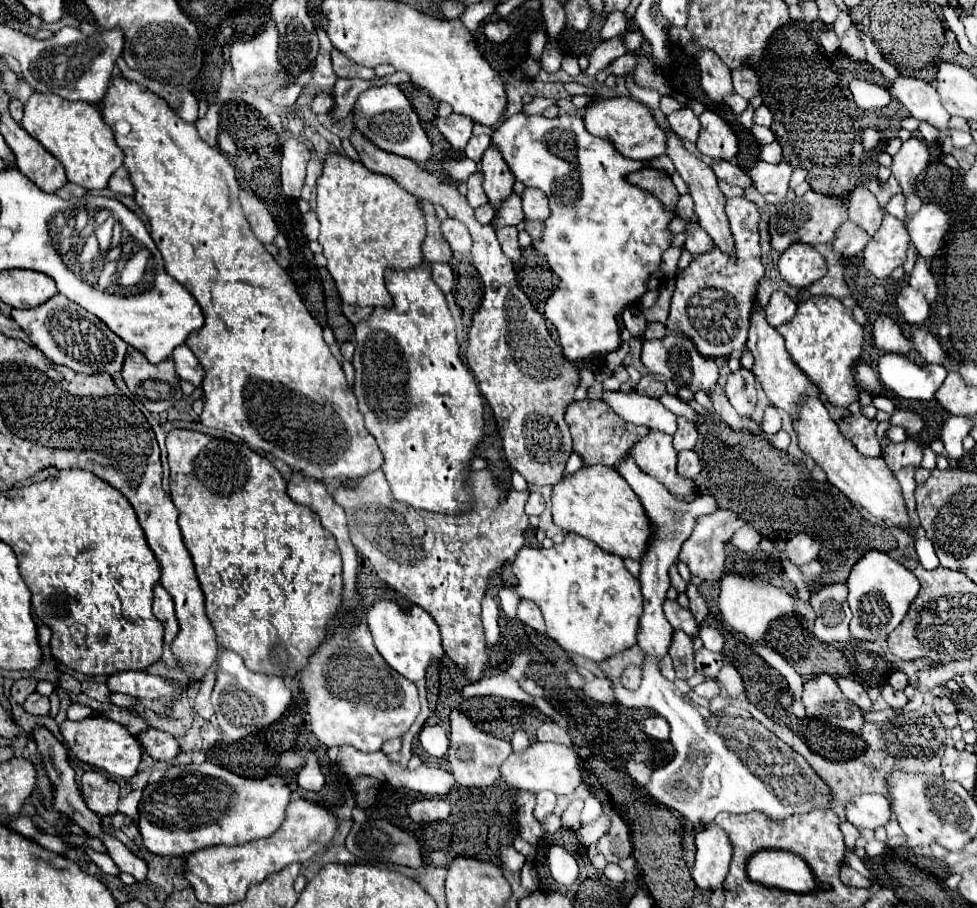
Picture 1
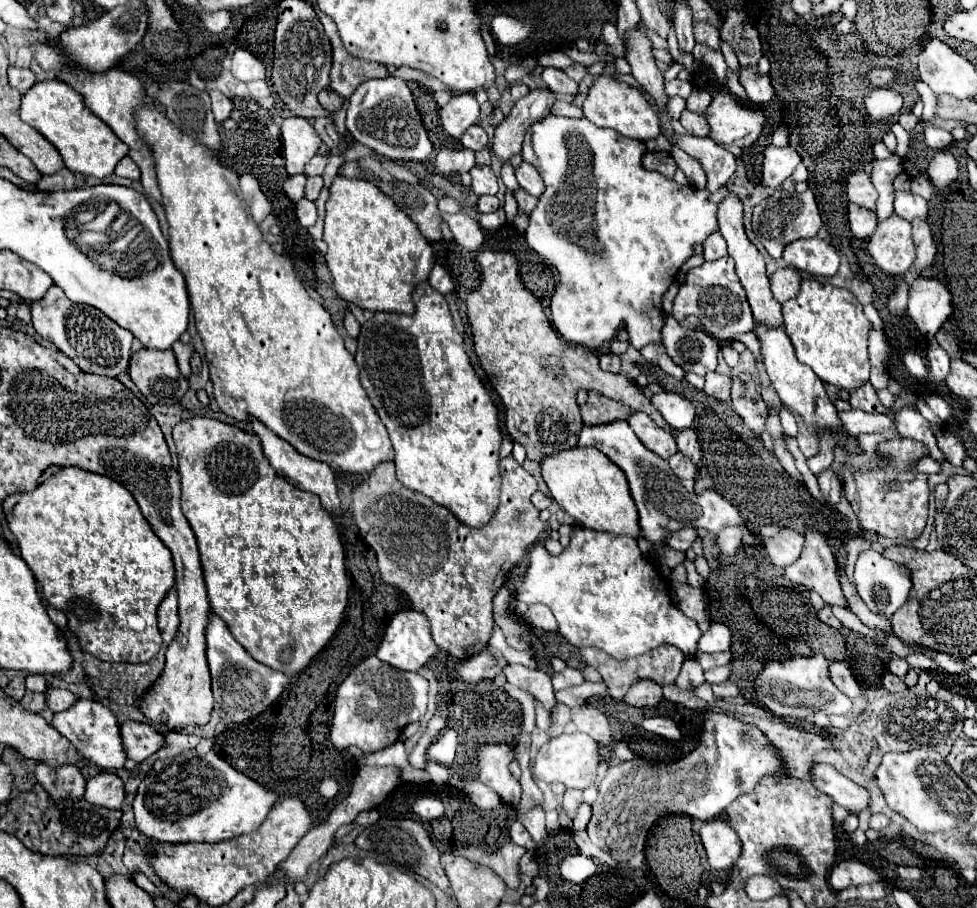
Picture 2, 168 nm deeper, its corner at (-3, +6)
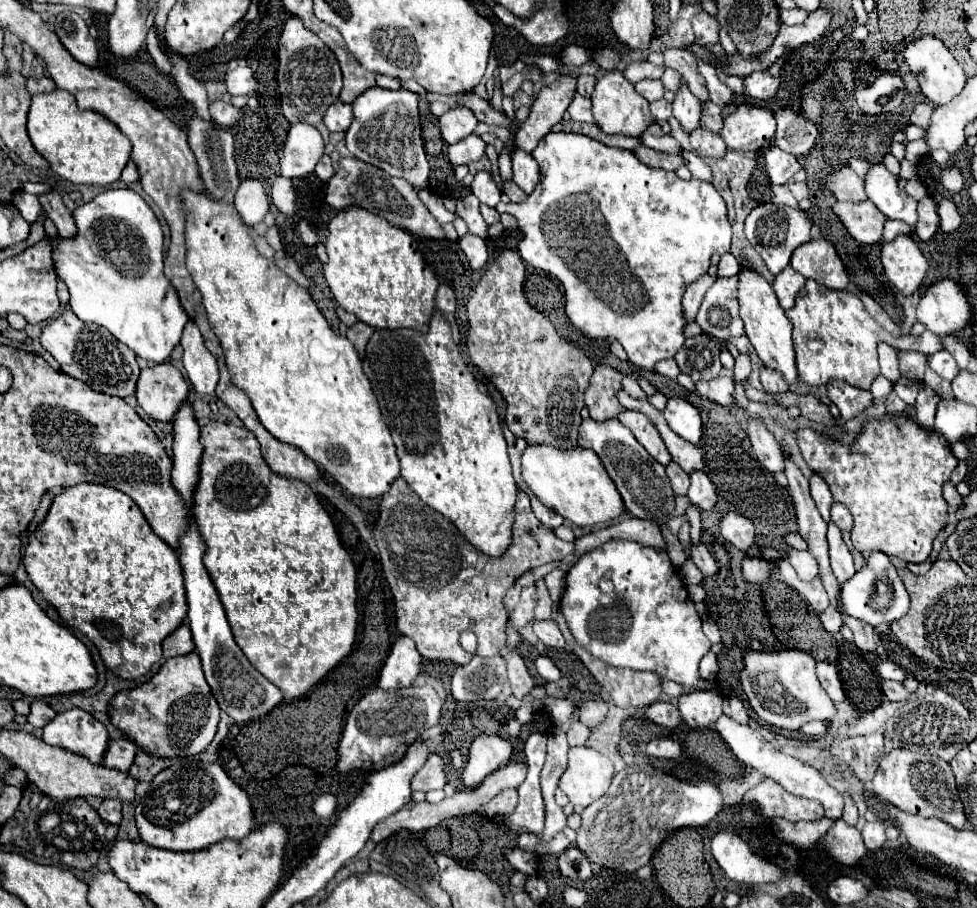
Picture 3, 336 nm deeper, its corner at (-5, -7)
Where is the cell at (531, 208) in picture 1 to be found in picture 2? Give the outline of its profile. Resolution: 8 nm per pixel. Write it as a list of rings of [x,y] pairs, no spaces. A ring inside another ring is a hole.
[[[522,160],[522,164],[516,168],[516,180],[522,188],[526,188],[532,196],[540,196],[544,190],[544,182],[540,180],[540,174],[536,172],[536,168],[528,162]]]

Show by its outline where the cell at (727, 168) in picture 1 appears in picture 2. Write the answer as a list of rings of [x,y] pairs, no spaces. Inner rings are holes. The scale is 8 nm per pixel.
[[[678,134],[672,136],[672,146],[682,148],[686,154],[700,160],[704,166],[704,172],[708,176],[708,190],[716,192],[720,186],[728,182],[728,178],[736,172],[736,158],[732,152],[728,152],[724,146],[716,144],[712,138],[696,138],[690,134]]]

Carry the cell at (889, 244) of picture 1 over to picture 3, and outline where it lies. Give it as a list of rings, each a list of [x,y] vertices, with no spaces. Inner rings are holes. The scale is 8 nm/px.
[[[898,235],[894,241],[882,245],[880,261],[888,281],[902,293],[912,295],[928,269],[928,261],[910,235]]]

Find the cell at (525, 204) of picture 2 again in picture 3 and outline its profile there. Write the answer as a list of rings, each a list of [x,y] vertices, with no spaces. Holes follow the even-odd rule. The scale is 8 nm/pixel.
[[[504,181],[504,193],[510,197],[512,203],[522,203],[522,201],[526,201],[526,193],[524,193],[514,181]]]

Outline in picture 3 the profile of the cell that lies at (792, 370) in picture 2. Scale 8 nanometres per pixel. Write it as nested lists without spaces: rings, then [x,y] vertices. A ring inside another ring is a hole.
[[[740,271],[738,277],[740,277],[740,283],[738,283],[740,317],[744,321],[746,335],[752,343],[752,347],[756,349],[762,365],[766,369],[778,371],[790,387],[798,385],[800,377],[798,377],[798,369],[796,369],[796,353],[794,353],[794,345],[792,345],[792,325],[786,319],[782,307],[778,305],[772,285],[768,285],[766,279],[762,275],[758,275],[756,271]]]

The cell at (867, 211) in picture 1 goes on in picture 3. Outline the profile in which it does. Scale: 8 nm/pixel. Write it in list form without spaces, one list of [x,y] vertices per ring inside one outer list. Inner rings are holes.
[[[840,169],[836,173],[832,173],[826,179],[826,185],[830,187],[830,191],[834,193],[834,197],[838,201],[866,201],[866,191],[864,191],[864,181],[850,169]]]

